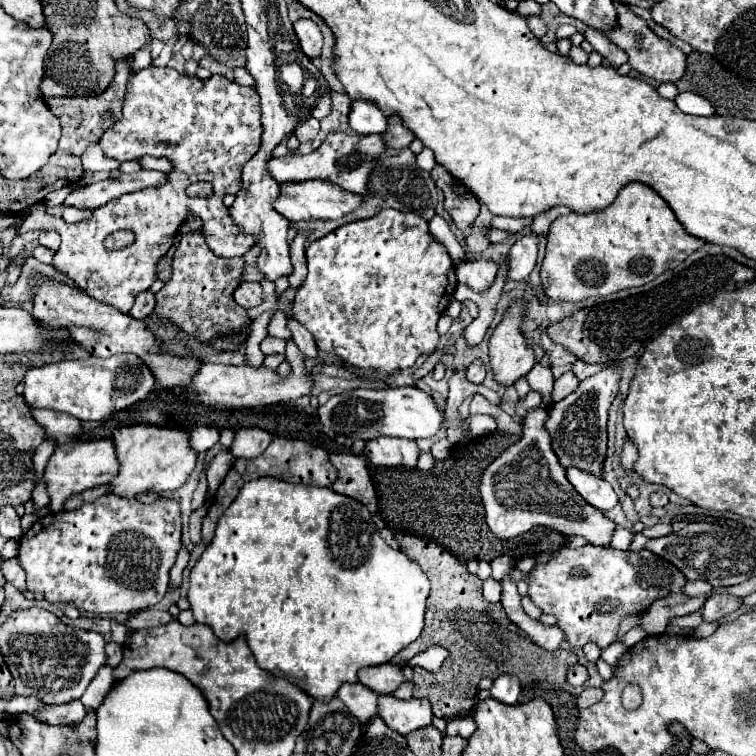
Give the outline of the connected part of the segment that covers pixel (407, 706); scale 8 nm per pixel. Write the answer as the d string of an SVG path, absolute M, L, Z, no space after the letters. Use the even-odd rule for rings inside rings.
M396 696L378 698L378 716L402 736L432 724L432 718L434 718L428 700L424 698L400 700Z

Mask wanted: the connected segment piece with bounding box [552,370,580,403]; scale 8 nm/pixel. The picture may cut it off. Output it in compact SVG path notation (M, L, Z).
M572 370L564 372L564 374L554 382L554 392L552 392L554 403L564 400L570 392L574 392L574 390L576 390L576 386L579 384L580 382Z

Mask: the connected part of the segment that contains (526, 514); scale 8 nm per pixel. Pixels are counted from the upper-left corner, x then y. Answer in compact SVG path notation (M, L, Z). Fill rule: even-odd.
M542 408L530 410L522 420L522 440L502 452L482 474L480 492L486 510L486 524L498 538L514 538L534 526L548 526L564 536L578 534L592 544L610 546L614 522L602 512L596 512L590 504L584 504L580 494L566 480L564 468L558 464L560 460L552 450L552 438L544 430L546 416L546 410Z

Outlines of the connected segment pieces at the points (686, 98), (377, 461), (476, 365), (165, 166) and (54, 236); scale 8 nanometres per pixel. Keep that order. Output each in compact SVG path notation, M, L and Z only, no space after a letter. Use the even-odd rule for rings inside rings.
M682 92L676 96L674 102L684 114L696 114L696 116L712 116L714 114L714 106L706 98L698 96L694 92Z
M380 436L376 440L366 442L368 460L374 466L382 466L382 468L396 468L396 466L414 468L418 454L420 454L420 448L414 440Z
M474 360L474 362L468 366L466 376L468 376L470 382L474 382L474 384L482 384L482 380L484 380L484 376L486 376L486 368L484 368L482 360Z
M144 156L140 158L142 168L148 170L162 170L162 172L172 172L172 162L168 162L166 158L152 158L152 156Z
M50 230L50 232L42 232L40 238L38 238L38 242L40 242L42 246L50 248L50 250L56 250L56 248L60 246L60 234L54 232L54 230Z

